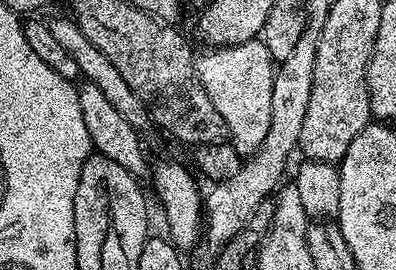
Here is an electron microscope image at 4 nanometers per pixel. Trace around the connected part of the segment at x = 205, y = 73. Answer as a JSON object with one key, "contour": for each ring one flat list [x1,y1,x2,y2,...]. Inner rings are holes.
{"contour":[[263,39,242,42,225,48,212,48,195,57,196,73,214,102,214,110,222,114,222,122,230,137,230,143,236,147,242,158,252,156,266,130,270,130,270,90,274,75,274,61,266,50]]}

